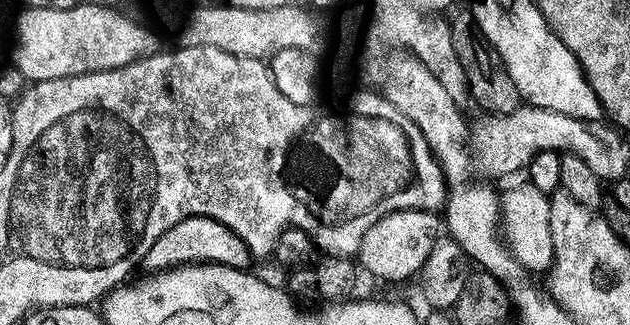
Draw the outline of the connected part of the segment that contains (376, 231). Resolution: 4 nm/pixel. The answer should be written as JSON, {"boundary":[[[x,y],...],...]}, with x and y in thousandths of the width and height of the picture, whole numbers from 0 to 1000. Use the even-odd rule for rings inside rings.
{"boundary":[[[640,643],[608,668],[597,692],[586,698],[570,751],[567,800],[595,852],[608,865],[646,865],[671,825],[681,772],[687,772],[690,732],[698,726],[700,680],[689,652],[676,643]]]}

